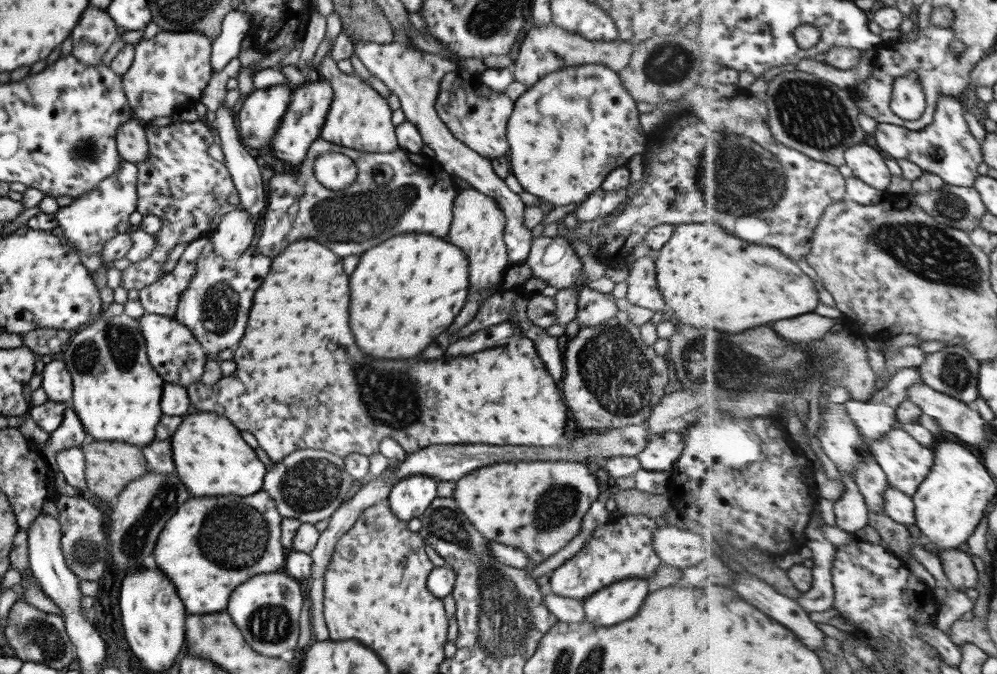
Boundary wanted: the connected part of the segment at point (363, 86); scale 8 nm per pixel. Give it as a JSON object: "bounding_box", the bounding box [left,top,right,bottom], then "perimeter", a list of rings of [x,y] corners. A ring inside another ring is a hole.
{"bounding_box":[314,50,399,153],"perimeter":[[[330,50],[314,72],[314,76],[327,81],[332,90],[331,104],[319,137],[336,144],[339,149],[354,148],[366,153],[386,153],[399,149],[391,124],[391,111],[385,99],[367,82],[362,81],[358,73],[341,73],[335,66],[335,61],[329,59],[329,52]]]}

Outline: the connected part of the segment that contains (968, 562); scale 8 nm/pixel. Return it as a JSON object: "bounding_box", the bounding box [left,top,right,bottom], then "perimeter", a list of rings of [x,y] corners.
{"bounding_box":[939,549,979,591],"perimeter":[[[945,549],[939,556],[944,574],[953,588],[962,591],[965,588],[975,588],[979,582],[979,572],[971,554],[959,549]]]}

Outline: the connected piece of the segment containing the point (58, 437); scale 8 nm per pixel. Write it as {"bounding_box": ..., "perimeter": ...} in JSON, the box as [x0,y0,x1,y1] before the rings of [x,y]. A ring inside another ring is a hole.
{"bounding_box":[40,406,88,473],"perimeter":[[[66,406],[63,411],[62,421],[59,426],[49,433],[47,442],[40,446],[42,456],[47,465],[56,473],[55,455],[59,449],[71,448],[72,446],[80,446],[88,440],[87,434],[81,421],[73,412],[72,407]]]}

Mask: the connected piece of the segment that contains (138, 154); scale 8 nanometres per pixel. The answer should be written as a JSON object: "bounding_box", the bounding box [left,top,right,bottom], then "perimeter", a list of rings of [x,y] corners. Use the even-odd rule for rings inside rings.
{"bounding_box":[115,119,148,163],"perimeter":[[[136,119],[125,121],[117,128],[115,136],[116,151],[121,160],[133,163],[142,163],[148,158],[148,146],[142,123]]]}

